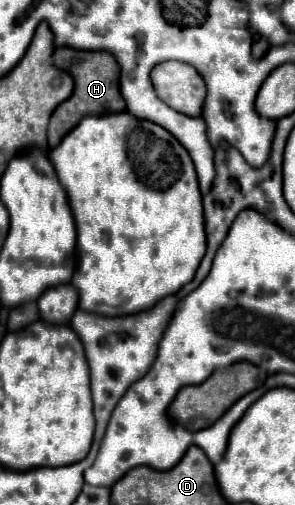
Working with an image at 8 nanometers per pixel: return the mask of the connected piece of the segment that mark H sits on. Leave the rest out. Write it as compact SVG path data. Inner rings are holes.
M58 49L56 51L56 65L64 67L70 71L72 77L76 77L76 89L70 99L60 103L56 111L50 117L50 127L48 127L48 147L56 147L64 135L66 135L66 125L76 127L80 117L84 115L104 115L104 113L116 113L124 111L126 103L120 93L120 67L114 59L112 53L106 51L76 51L76 49Z

